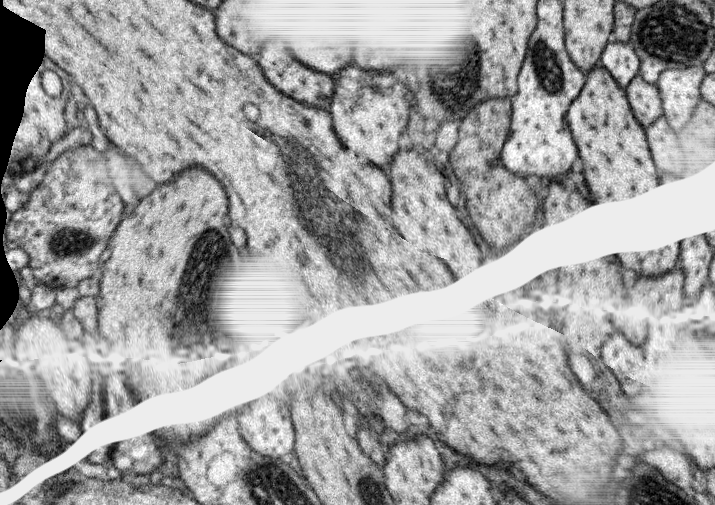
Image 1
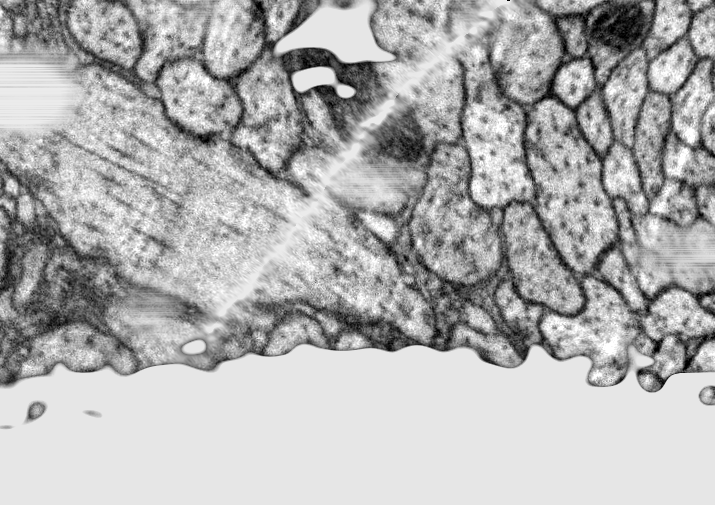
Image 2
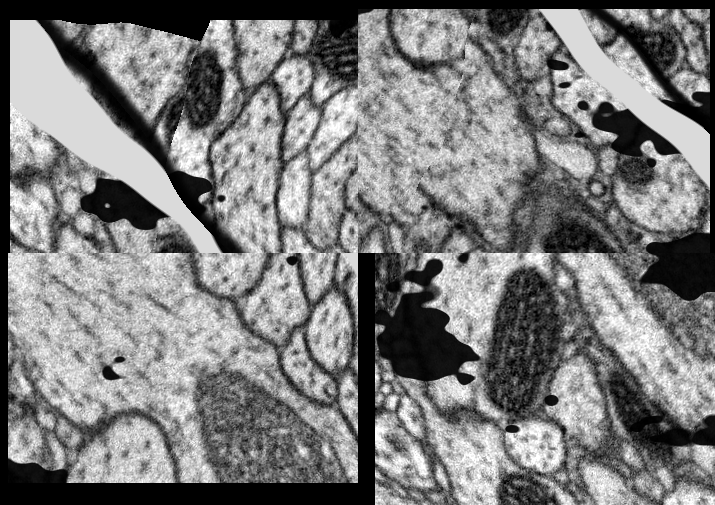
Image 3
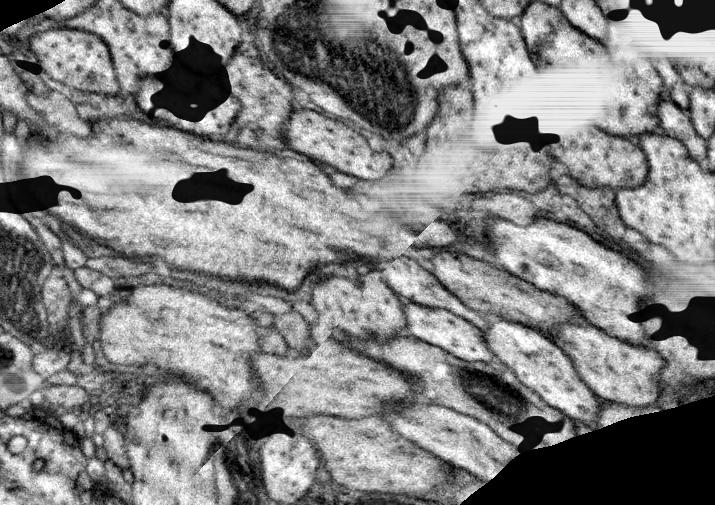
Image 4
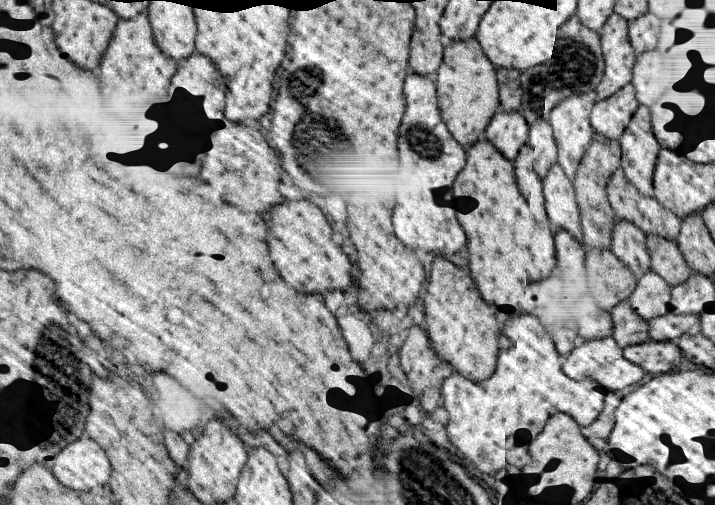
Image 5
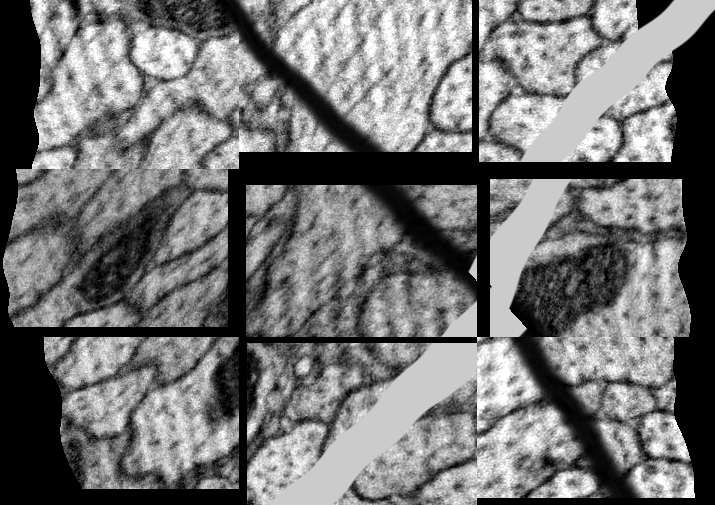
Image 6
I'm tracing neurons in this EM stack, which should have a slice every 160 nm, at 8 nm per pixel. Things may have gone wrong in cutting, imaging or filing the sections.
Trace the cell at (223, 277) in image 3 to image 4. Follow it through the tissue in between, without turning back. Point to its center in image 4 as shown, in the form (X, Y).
(81, 60)

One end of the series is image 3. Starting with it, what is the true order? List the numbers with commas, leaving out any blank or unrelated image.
3, 1, 5, 6, 2, 4

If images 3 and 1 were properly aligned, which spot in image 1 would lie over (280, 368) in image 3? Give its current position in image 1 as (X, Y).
(275, 88)

